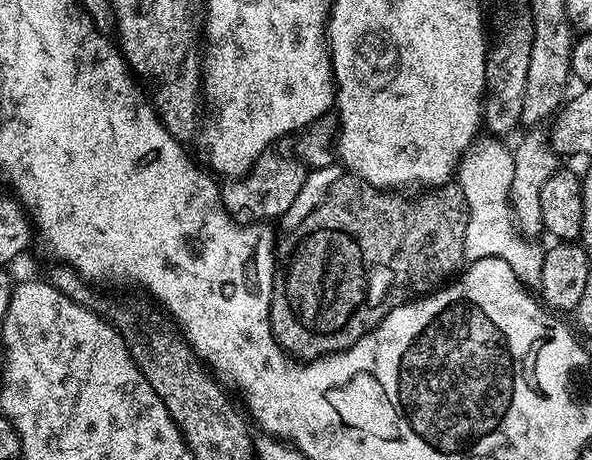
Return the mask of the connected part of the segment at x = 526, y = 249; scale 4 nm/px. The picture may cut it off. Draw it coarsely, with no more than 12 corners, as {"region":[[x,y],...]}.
{"region":[[480,137],[460,158],[465,260],[498,257],[539,288],[545,248],[512,217],[514,151]]}

